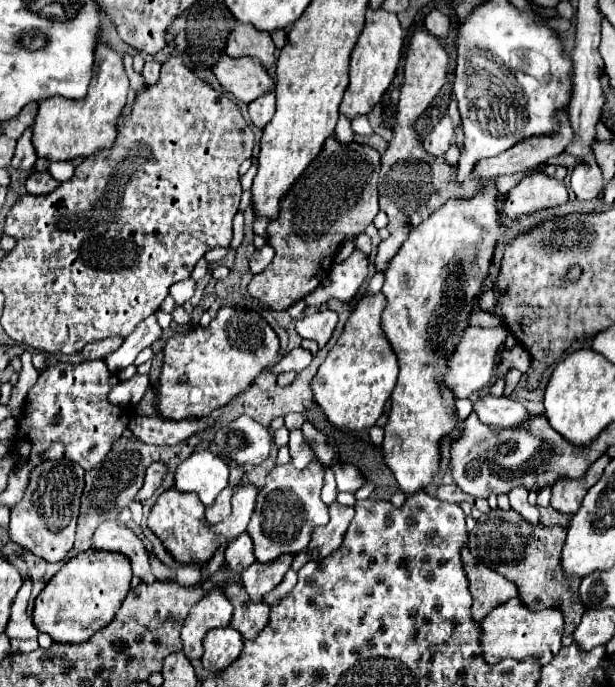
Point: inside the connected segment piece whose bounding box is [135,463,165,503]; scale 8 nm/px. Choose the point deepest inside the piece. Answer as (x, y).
(154, 476)

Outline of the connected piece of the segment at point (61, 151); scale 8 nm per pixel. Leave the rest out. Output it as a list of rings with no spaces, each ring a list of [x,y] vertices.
[[[99,43],[95,49],[95,67],[91,87],[85,99],[67,101],[63,97],[51,97],[39,103],[39,113],[33,123],[33,147],[37,153],[35,171],[47,171],[53,161],[71,161],[77,157],[91,157],[101,149],[109,149],[117,137],[117,117],[125,105],[129,93],[129,79],[123,69],[123,59],[107,43]]]

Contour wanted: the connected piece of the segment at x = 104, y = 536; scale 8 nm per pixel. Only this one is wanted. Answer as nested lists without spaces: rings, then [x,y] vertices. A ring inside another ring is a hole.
[[[107,520],[96,529],[91,547],[97,551],[119,551],[131,559],[135,575],[143,577],[149,573],[149,557],[141,539],[115,520]]]

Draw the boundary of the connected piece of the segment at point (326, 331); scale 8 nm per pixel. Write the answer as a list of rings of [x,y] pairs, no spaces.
[[[327,309],[299,319],[295,323],[295,329],[303,339],[313,339],[319,345],[319,349],[323,349],[331,339],[335,325],[337,325],[337,313]]]

